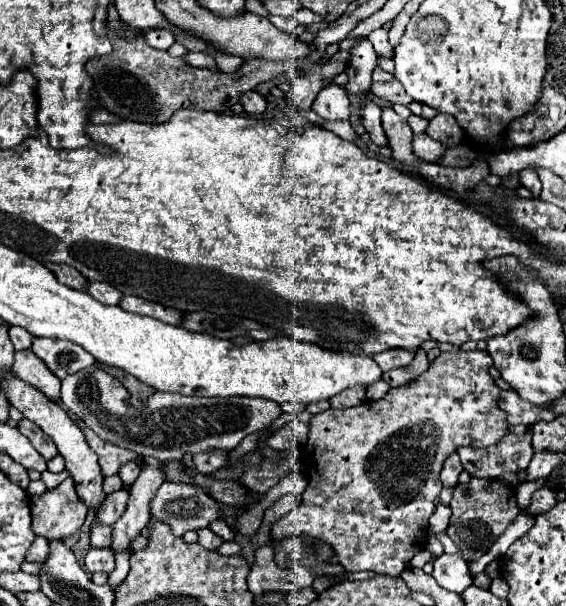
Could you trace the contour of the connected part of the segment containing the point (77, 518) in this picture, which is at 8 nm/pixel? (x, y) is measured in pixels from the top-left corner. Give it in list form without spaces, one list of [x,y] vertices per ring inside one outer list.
[[[67,477],[55,489],[49,489],[39,497],[31,495],[31,517],[35,535],[65,539],[83,525],[87,507],[79,499],[73,479]]]

